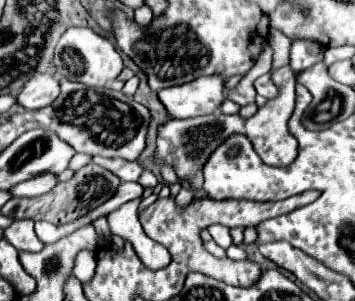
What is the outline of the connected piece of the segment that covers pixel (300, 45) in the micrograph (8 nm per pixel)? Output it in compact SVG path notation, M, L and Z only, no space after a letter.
M294 39L290 47L290 67L300 73L324 57L324 45L308 39Z

